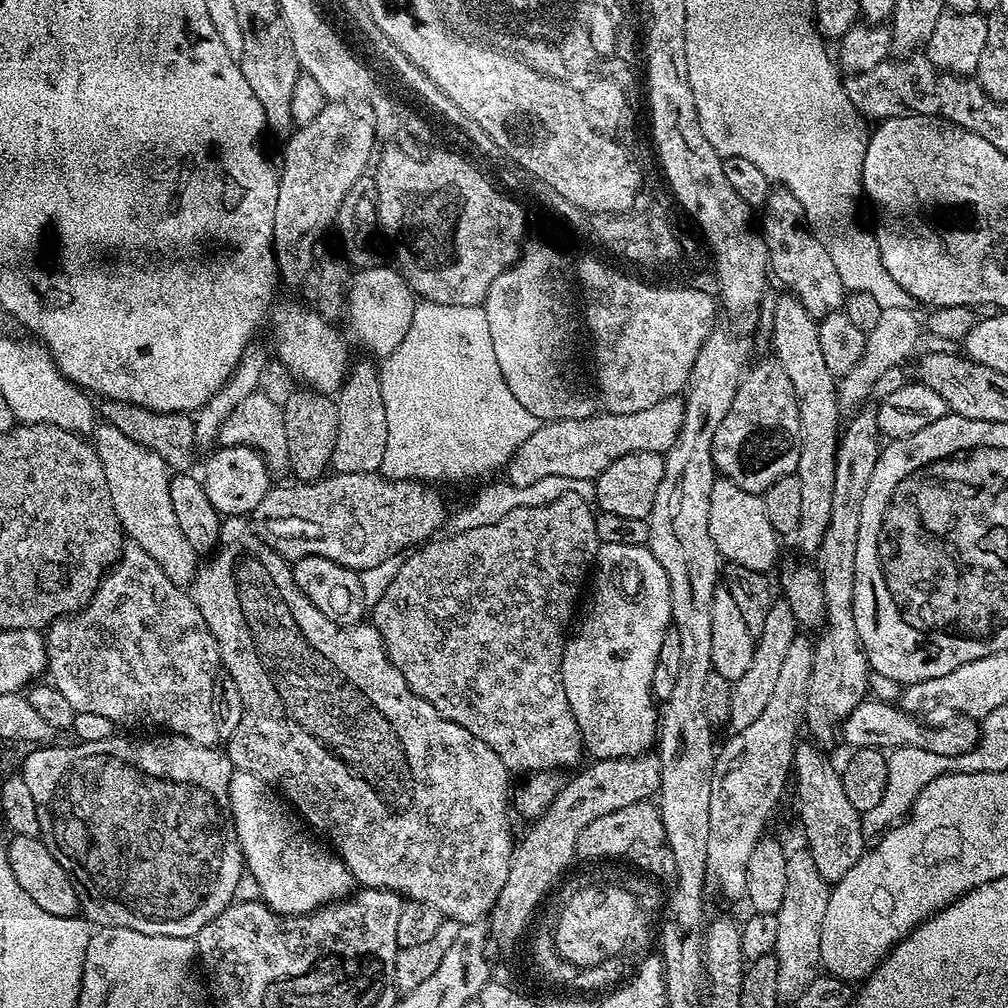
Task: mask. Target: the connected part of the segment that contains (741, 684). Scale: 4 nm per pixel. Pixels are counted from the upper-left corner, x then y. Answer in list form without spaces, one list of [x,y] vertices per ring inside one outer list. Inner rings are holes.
[[[783,598],[773,599],[766,614],[766,626],[762,626],[762,630],[755,637],[756,653],[754,658],[750,658],[750,670],[746,670],[746,674],[742,674],[742,678],[734,682],[731,712],[727,723],[733,733],[746,730],[746,726],[750,726],[750,722],[754,722],[758,714],[762,714],[766,701],[774,695],[774,686],[778,682],[778,673],[782,671],[782,662],[790,651],[790,642],[794,642],[797,634],[798,623],[791,612],[790,604]]]

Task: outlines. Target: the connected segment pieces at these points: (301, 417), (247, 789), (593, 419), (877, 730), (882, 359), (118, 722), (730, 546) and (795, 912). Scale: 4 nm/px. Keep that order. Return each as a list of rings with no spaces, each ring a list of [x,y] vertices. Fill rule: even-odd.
[[[303,390],[292,392],[288,401],[283,401],[286,438],[290,446],[288,466],[293,476],[300,482],[316,482],[329,471],[332,455],[335,454],[335,442],[339,432],[339,416],[336,400],[331,395]]]
[[[233,771],[228,787],[228,806],[230,822],[236,827],[240,852],[244,856],[245,869],[254,874],[260,887],[260,900],[269,908],[282,916],[303,916],[353,895],[354,881],[344,861],[335,851],[327,847],[324,849],[315,840],[317,837],[305,827],[299,815],[277,795],[271,784],[249,772]]]
[[[679,395],[667,396],[665,400],[654,402],[654,406],[646,406],[646,410],[638,410],[630,414],[589,414],[582,420],[554,420],[541,423],[524,445],[517,450],[510,461],[510,469],[517,476],[521,485],[535,484],[538,480],[547,480],[553,476],[562,476],[567,481],[595,481],[601,472],[626,454],[635,452],[658,452],[667,454],[684,431],[685,401]]]
[[[865,698],[858,707],[842,721],[842,740],[857,748],[878,748],[893,750],[900,747],[920,747],[924,751],[943,756],[961,756],[976,747],[981,739],[982,728],[975,719],[953,718],[939,726],[921,722],[913,713],[904,711],[895,703]],[[924,723],[924,724],[919,724]],[[928,727],[928,728],[927,728]]]
[[[902,304],[882,310],[878,324],[867,333],[864,356],[853,368],[848,369],[845,376],[839,377],[836,393],[840,399],[841,409],[859,409],[860,402],[866,398],[869,399],[876,380],[882,378],[886,370],[903,365],[905,363],[903,360],[919,346],[922,320],[919,320],[910,307],[911,305]]]
[[[128,542],[125,543],[124,550],[120,553],[120,559],[116,561],[111,571],[101,580],[91,602],[82,611],[56,621],[47,629],[46,643],[49,654],[47,675],[50,677],[51,684],[58,690],[62,690],[66,702],[70,702],[70,706],[76,713],[89,711],[93,714],[100,714],[112,720],[116,726],[122,726],[122,724],[149,724],[150,727],[156,728],[152,730],[167,730],[169,733],[185,736],[190,742],[207,748],[215,748],[221,743],[218,738],[218,730],[214,726],[214,706],[212,705],[214,682],[216,681],[217,671],[221,667],[220,651],[210,626],[202,618],[200,607],[197,606],[195,599],[189,593],[187,596],[184,592],[187,591],[181,585],[174,583],[162,570],[162,566],[158,566],[158,562],[154,562],[154,558],[150,558],[150,554],[146,554],[146,550],[142,550],[142,546]]]
[[[717,478],[710,490],[710,538],[714,538],[717,553],[728,559],[729,565],[746,566],[746,570],[771,573],[780,556],[780,540],[770,524],[763,495],[742,490],[742,486],[723,478]]]
[[[807,850],[788,856],[786,898],[782,898],[782,906],[775,914],[778,918],[778,942],[774,955],[778,962],[778,978],[783,991],[785,988],[788,992],[799,994],[818,975],[818,969],[821,967],[822,918],[826,918],[829,891],[830,884],[823,880]]]

